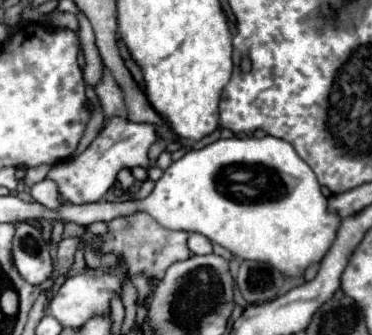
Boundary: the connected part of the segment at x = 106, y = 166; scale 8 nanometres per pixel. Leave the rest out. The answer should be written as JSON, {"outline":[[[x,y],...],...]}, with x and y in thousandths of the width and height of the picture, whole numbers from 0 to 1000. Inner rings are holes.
{"outline":[[[298,355],[272,397],[255,409],[255,421],[191,487],[148,487],[142,510],[132,510],[132,534],[153,540],[159,552],[159,582],[169,594],[180,594],[185,606],[255,606],[266,600],[288,564],[309,546],[309,528],[320,516],[320,504],[336,499],[390,499],[395,487],[395,463],[401,463],[401,439],[422,421],[433,421],[438,409],[427,403],[422,379],[406,367],[358,367],[341,355]]]}

